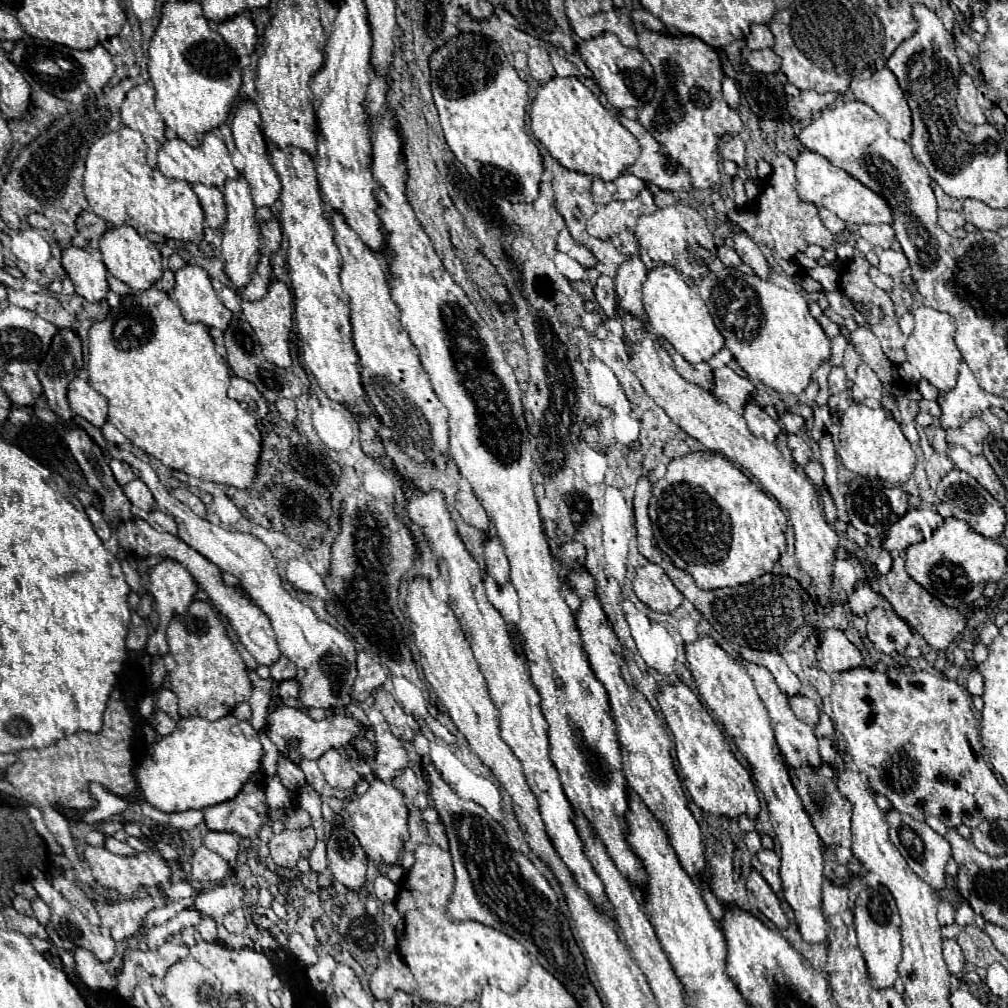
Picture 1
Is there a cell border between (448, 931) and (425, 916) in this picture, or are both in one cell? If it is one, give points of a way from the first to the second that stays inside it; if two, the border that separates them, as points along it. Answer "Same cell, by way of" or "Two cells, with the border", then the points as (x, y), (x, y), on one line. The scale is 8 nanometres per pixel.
Same cell, by way of (439, 917)

